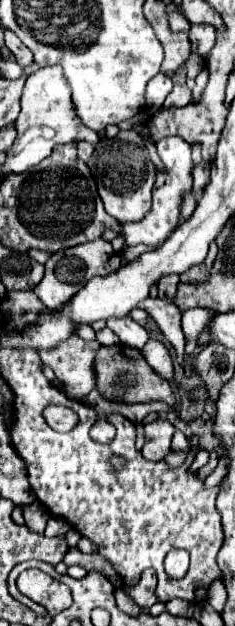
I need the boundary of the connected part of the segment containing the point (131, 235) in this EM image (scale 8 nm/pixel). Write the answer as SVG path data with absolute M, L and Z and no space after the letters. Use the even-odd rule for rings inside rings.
M170 136L164 140L156 142L158 156L164 164L164 172L156 174L156 182L152 188L152 210L144 216L140 222L124 224L124 246L134 246L134 244L162 244L178 226L180 222L180 212L182 212L182 202L184 194L192 192L192 154L190 154L190 144L180 138L180 136Z

